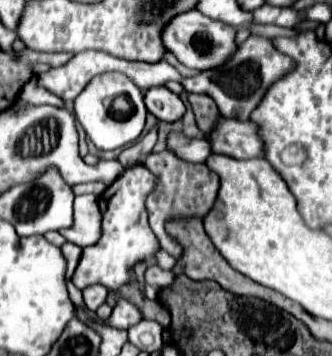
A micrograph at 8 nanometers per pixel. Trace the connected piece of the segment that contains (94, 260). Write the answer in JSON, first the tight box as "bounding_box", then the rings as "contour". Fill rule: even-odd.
{"bounding_box":[73,164,159,292],"contour":[[[133,164],[123,170],[123,174],[107,186],[105,194],[99,196],[99,208],[103,214],[103,236],[97,244],[83,248],[79,266],[73,274],[73,284],[77,288],[87,288],[101,284],[111,292],[117,292],[121,286],[131,284],[131,272],[135,264],[153,260],[159,252],[159,240],[153,234],[147,218],[145,200],[155,190],[157,176],[143,164]]]}

